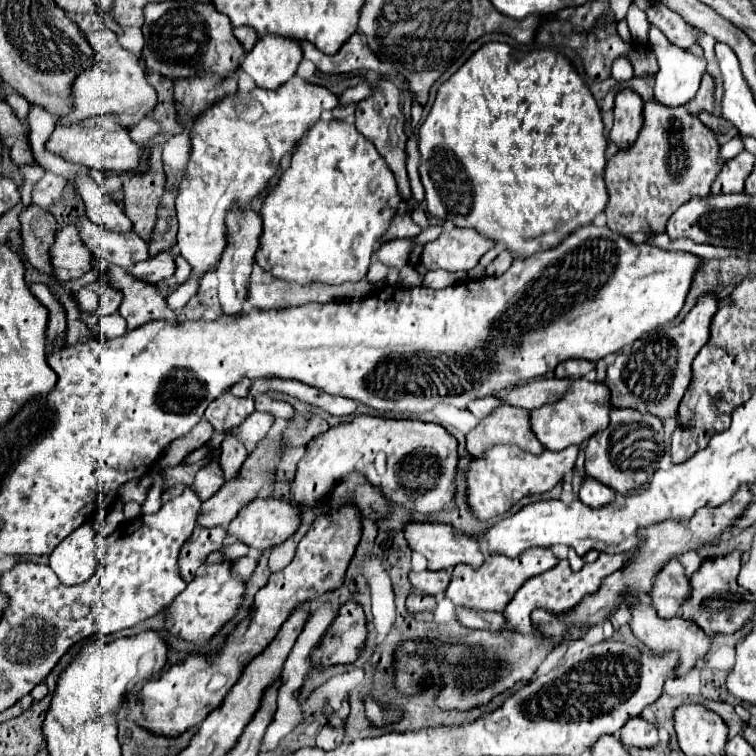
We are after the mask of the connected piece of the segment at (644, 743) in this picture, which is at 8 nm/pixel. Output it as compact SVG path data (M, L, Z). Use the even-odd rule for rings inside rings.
M635 717L629 719L627 725L623 725L619 739L627 745L627 747L655 747L659 743L659 731L653 723L645 721L643 717Z

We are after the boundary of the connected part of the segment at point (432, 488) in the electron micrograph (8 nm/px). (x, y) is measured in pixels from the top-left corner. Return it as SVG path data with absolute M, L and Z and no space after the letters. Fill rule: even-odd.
M357 415L353 421L339 423L307 443L307 451L299 461L297 475L291 483L291 497L303 507L317 507L325 501L341 477L357 471L399 507L417 513L453 511L457 493L457 463L457 439L443 425L415 419ZM379 451L387 453L385 475L379 475L375 469L375 457Z

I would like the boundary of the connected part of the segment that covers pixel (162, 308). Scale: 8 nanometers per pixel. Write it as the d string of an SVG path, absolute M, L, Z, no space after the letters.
M101 261L101 271L105 285L111 285L123 291L125 295L119 307L119 315L127 321L127 329L137 329L153 319L177 321L177 315L167 307L165 297L157 293L155 285L139 281L133 275L129 275L127 269L111 265L107 261Z

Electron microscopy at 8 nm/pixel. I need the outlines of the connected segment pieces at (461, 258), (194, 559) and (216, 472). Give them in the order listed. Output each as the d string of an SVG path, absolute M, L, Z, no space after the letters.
M453 227L451 231L443 231L435 241L423 247L421 265L427 271L469 271L491 247L493 243L487 243L483 235Z
M197 527L181 551L183 559L179 559L179 565L183 579L191 581L207 553L223 547L223 539L225 539L223 527Z
M213 459L199 469L199 473L193 481L193 487L195 487L195 491L199 491L199 497L205 501L211 495L215 495L219 491L219 487L223 487L223 483L225 483L225 475L223 475L221 463L217 459Z

